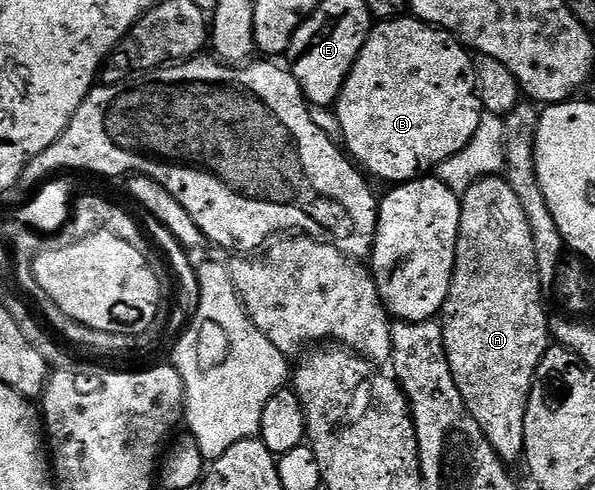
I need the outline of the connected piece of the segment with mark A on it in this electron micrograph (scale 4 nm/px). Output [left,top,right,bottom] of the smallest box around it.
[438,176,550,463]

